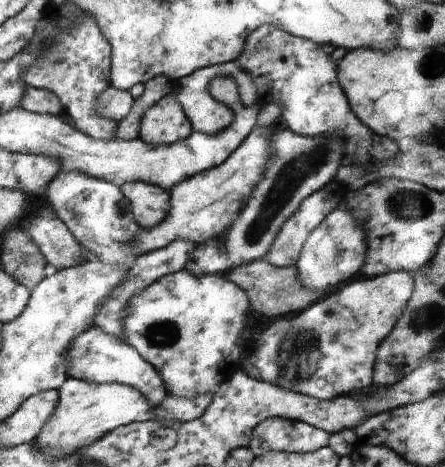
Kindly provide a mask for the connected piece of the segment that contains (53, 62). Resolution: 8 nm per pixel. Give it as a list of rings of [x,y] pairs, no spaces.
[[[74,18],[66,30],[58,32],[58,38],[40,60],[22,76],[26,85],[53,92],[64,108],[64,113],[72,118],[74,128],[92,136],[96,140],[114,139],[118,122],[100,116],[94,110],[98,96],[110,86],[110,46],[98,27],[95,19]]]

